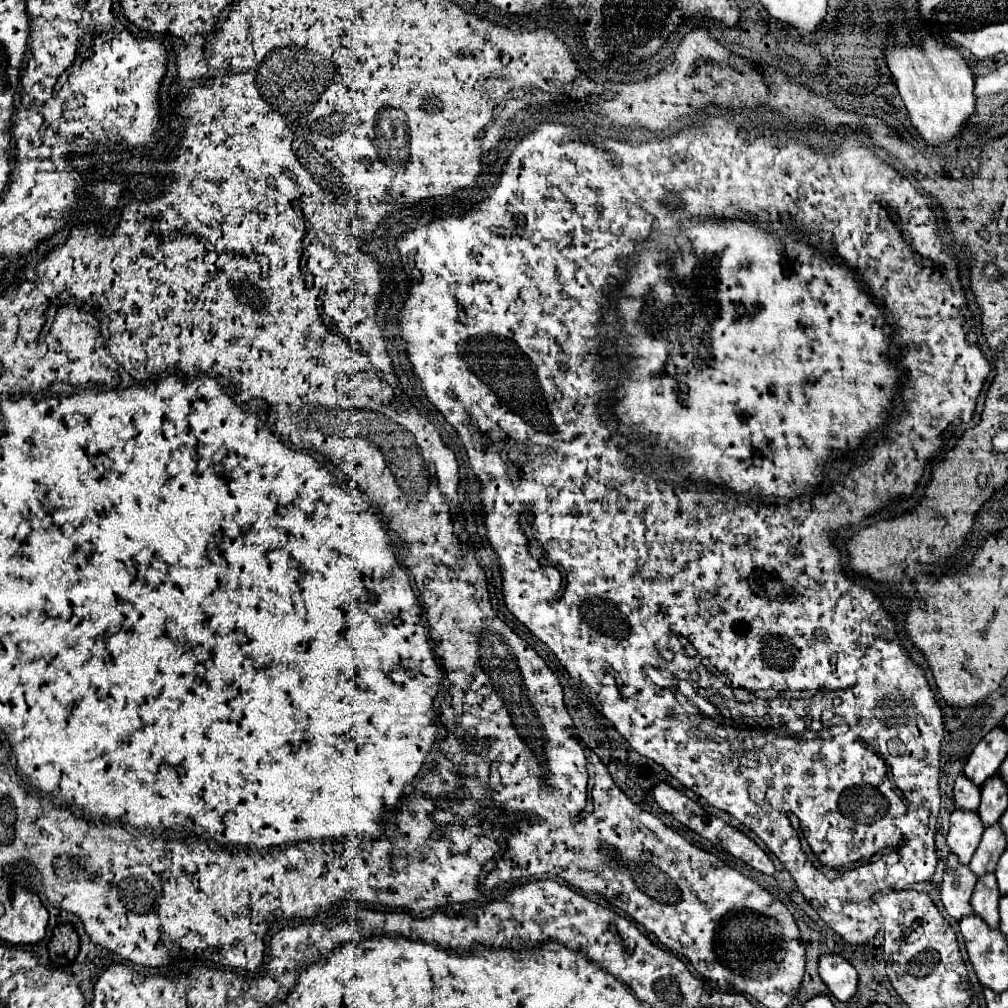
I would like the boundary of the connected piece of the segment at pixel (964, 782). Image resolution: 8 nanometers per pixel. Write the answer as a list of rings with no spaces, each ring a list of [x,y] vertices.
[[[958,775],[954,785],[954,803],[958,809],[976,811],[980,805],[980,787],[976,783],[970,783],[966,775]]]

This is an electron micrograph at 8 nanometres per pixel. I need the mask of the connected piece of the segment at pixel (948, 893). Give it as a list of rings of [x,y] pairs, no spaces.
[[[956,855],[948,857],[940,899],[946,907],[946,911],[950,913],[950,917],[954,917],[956,921],[974,913],[972,905],[970,905],[970,897],[972,897],[976,881],[978,881],[978,877],[972,875],[968,865],[962,865],[956,859]]]

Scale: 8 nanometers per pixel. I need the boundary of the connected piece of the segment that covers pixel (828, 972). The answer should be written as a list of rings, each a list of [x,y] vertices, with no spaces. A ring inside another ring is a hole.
[[[822,955],[818,961],[820,979],[838,1001],[848,1001],[858,987],[856,969],[840,955]]]

